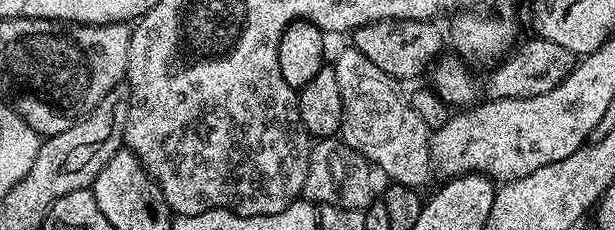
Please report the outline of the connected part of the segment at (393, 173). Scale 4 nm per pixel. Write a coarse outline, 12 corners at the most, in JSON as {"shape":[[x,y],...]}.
{"shape":[[348,45],[339,136],[391,182],[432,175],[429,125]]}

